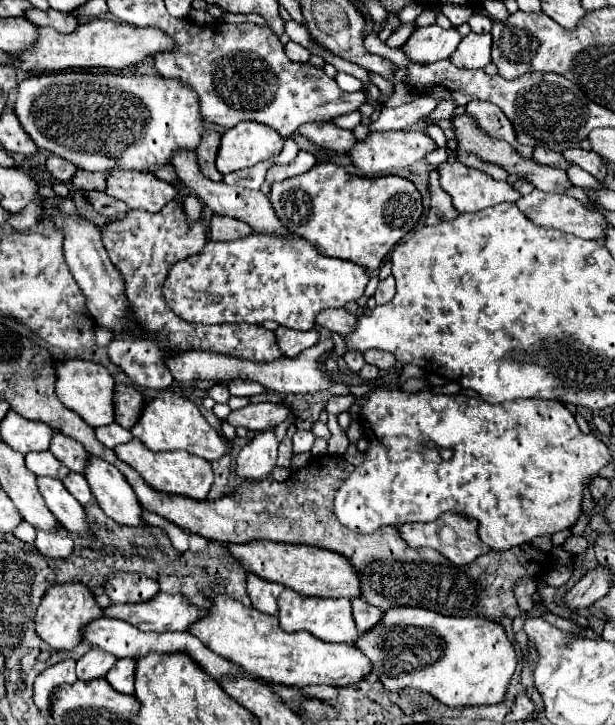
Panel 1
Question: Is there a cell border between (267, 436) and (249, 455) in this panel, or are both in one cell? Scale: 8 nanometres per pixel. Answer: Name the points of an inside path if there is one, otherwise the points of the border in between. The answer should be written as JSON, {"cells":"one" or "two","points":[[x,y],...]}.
{"cells":"one","points":[[258,447]]}

